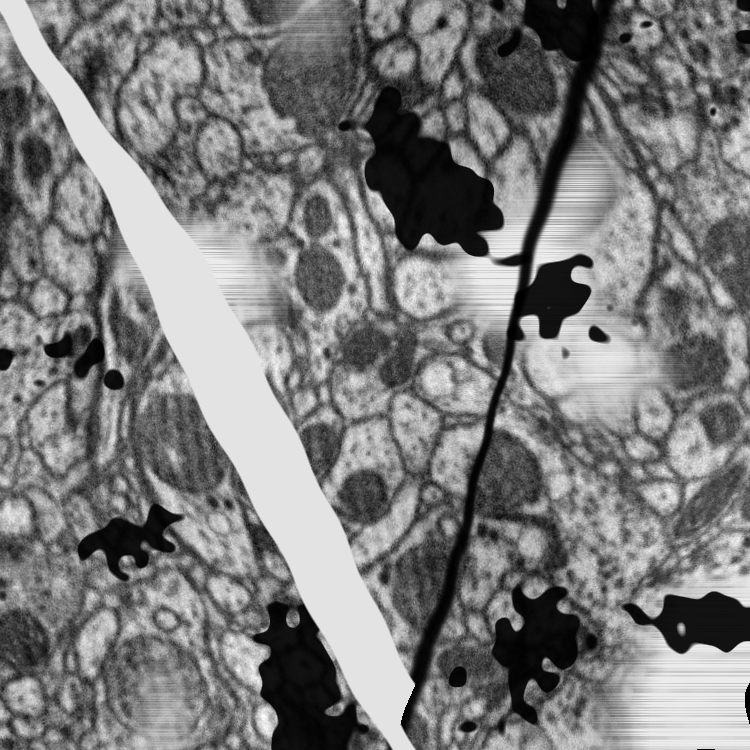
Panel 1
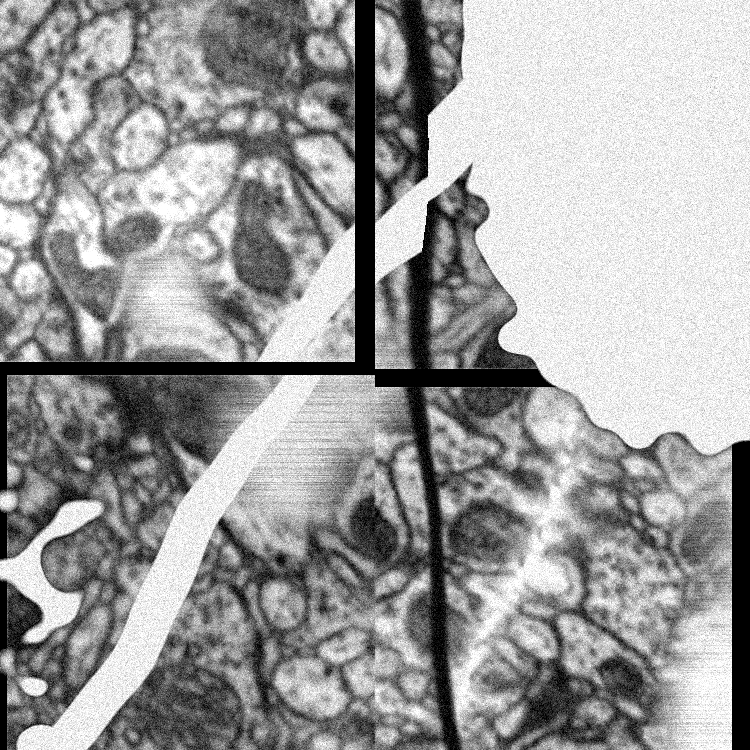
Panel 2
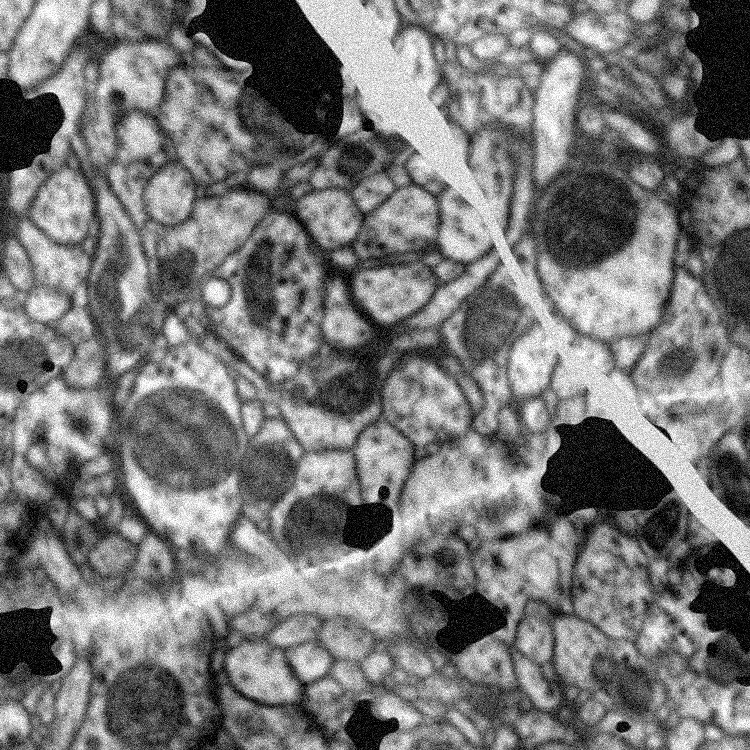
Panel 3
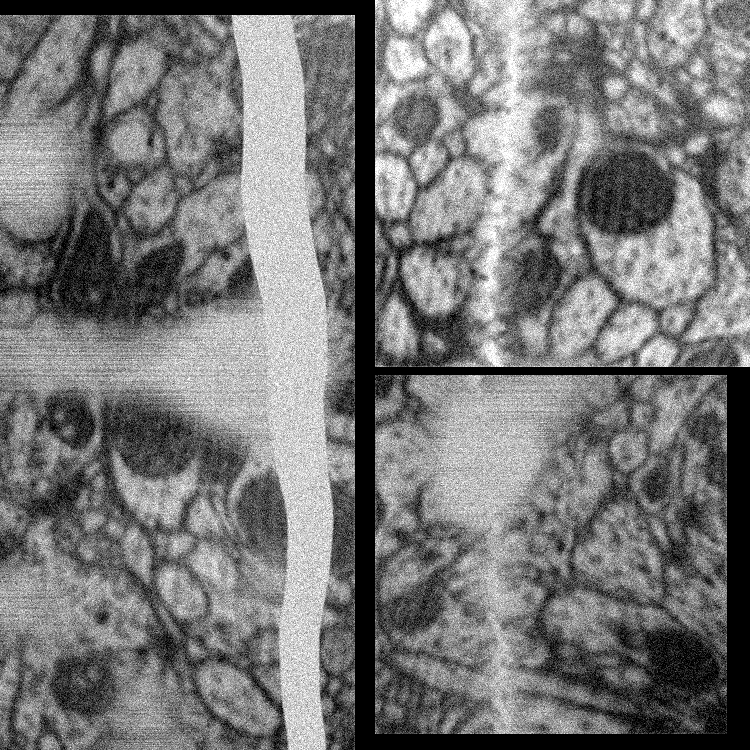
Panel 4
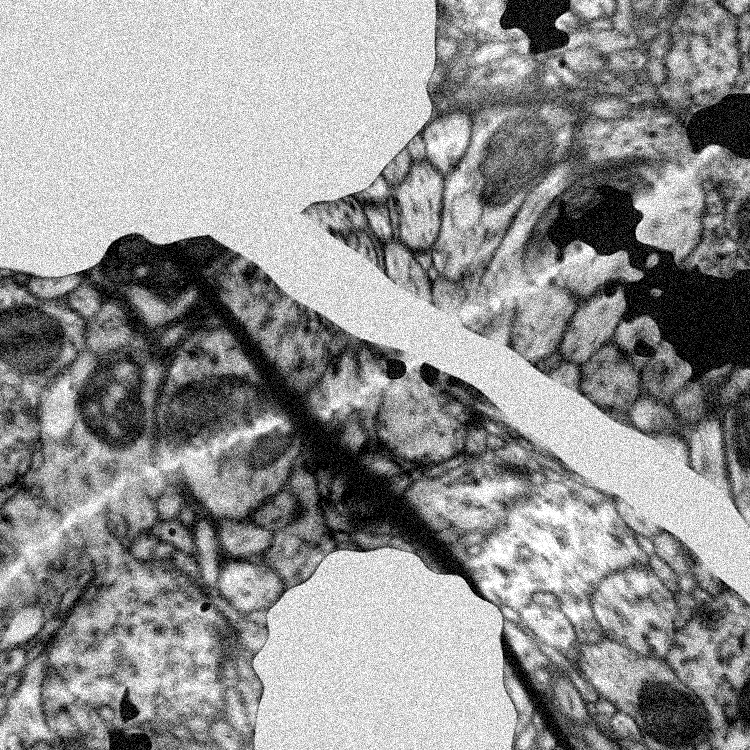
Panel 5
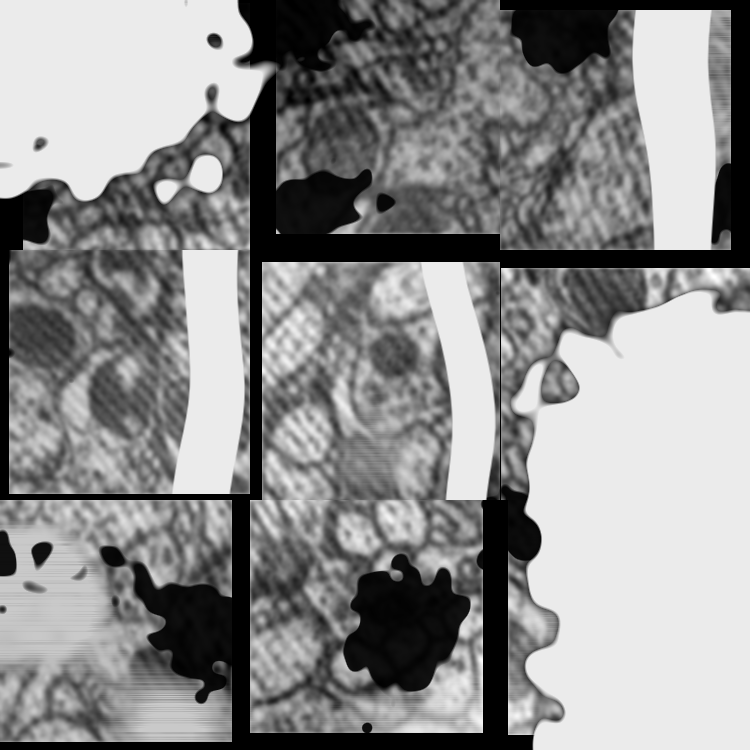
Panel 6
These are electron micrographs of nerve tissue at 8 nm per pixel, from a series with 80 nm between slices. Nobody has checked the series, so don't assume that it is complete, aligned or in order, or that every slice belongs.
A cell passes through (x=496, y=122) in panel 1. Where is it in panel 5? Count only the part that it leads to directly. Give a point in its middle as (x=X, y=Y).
(x=446, y=141)

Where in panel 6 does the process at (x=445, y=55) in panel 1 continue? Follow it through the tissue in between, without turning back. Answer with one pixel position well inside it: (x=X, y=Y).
(x=400, y=516)

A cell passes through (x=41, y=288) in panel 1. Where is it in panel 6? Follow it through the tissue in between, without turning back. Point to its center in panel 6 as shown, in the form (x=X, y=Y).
(x=64, y=278)

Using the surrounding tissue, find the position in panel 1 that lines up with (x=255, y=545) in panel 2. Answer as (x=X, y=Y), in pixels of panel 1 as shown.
(x=196, y=540)

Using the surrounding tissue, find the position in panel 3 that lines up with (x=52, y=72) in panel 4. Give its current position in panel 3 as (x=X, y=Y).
(x=46, y=50)

